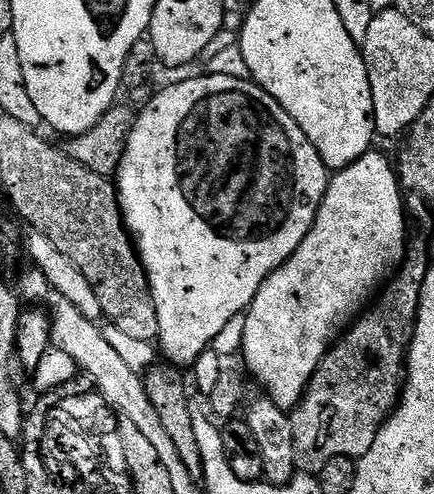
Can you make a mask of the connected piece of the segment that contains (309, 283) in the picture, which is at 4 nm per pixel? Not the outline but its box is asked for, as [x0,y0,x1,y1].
[242,152,410,411]

